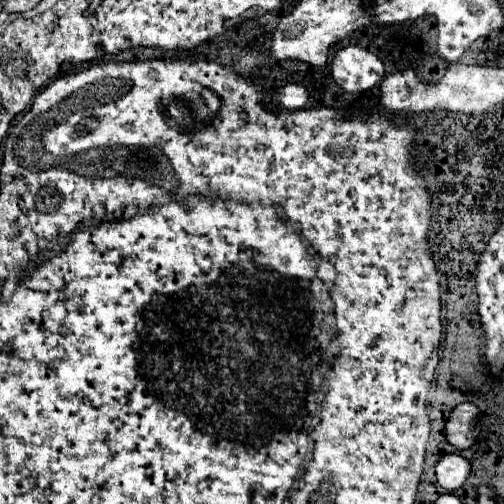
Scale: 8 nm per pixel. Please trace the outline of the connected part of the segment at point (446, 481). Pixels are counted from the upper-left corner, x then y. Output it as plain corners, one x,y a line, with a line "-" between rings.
458,453
444,455
436,465
436,479
448,491
462,487
462,483
468,479
470,473
472,473
470,461

